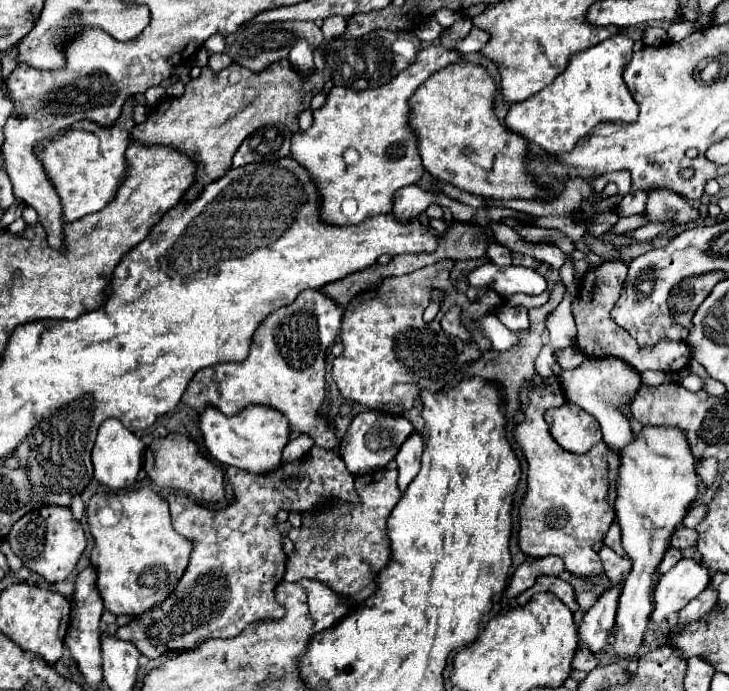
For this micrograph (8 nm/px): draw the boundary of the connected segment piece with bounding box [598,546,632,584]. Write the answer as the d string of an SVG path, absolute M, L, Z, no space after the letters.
M602 546L602 550L598 552L600 554L600 558L602 558L602 566L604 566L604 574L612 580L612 584L616 584L616 582L622 582L622 578L624 578L624 574L632 568L632 564L630 564L630 560L628 558L622 558L622 556L618 556L612 548L608 548L608 546Z

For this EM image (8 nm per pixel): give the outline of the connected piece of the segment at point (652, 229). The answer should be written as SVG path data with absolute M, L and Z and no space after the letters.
M644 224L644 226L636 228L636 230L628 230L624 236L626 236L626 238L634 238L634 240L638 240L638 242L650 242L652 238L656 238L656 236L662 234L662 232L668 232L668 226Z

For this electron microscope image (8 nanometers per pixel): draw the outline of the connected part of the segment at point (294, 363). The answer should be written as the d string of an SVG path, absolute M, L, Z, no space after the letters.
M304 290L292 304L270 312L262 320L252 336L244 362L202 368L190 380L182 404L190 406L196 414L202 414L206 408L216 408L226 416L234 416L250 404L266 404L286 414L292 432L308 434L316 446L332 450L334 432L318 416L318 408L324 400L326 350L340 334L342 314L344 308L336 300L320 294L320 290Z

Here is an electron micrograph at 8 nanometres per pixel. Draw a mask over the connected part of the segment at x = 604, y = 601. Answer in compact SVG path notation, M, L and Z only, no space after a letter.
M622 584L610 586L602 596L598 596L596 604L584 614L584 620L580 624L580 642L588 644L592 652L598 652L604 648L606 638L614 628L620 590L622 590Z

